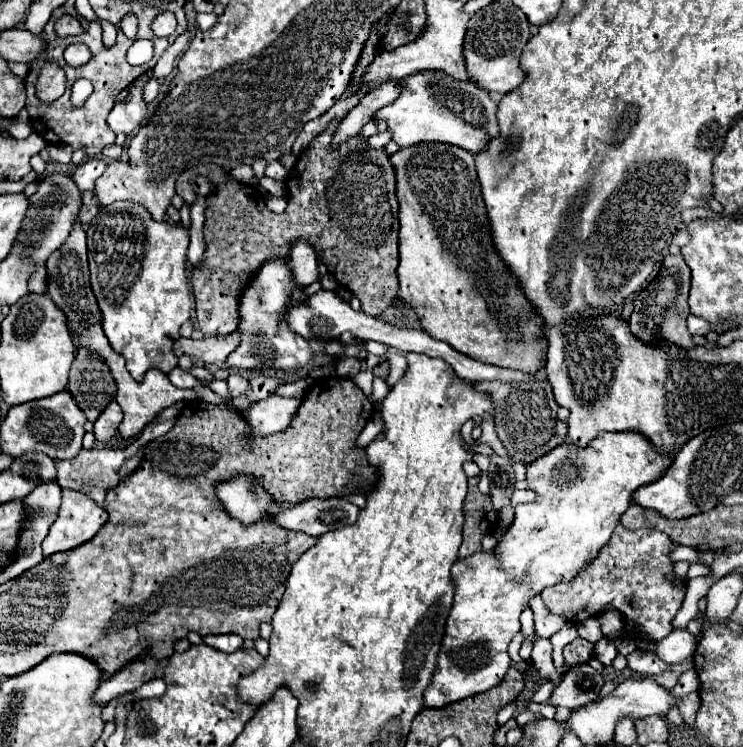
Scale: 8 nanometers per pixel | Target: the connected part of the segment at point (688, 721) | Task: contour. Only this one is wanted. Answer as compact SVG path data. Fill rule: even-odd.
M698 693L688 695L684 701L678 703L678 707L680 707L684 724L692 727L694 719L696 719L696 711L698 711L698 707L700 707L700 697L698 697Z

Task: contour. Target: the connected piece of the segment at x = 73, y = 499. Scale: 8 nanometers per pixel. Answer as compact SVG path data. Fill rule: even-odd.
M62 489L62 507L42 543L44 555L68 551L92 539L106 523L106 511L88 495L74 489Z

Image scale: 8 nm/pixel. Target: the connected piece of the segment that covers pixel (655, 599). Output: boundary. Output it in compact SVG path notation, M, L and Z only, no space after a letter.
M618 525L610 543L600 549L600 555L586 567L586 571L580 571L580 575L568 583L558 583L542 591L544 605L550 613L554 605L558 611L554 615L568 621L582 619L582 615L590 617L608 609L618 609L630 631L642 631L650 635L650 639L662 641L672 631L670 621L682 605L686 587L686 581L672 573L674 563L670 561L670 551L674 547L676 545L668 535L660 531L628 531Z

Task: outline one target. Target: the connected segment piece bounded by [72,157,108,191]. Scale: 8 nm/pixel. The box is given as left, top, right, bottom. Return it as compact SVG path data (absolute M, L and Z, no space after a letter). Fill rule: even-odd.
M90 157L86 163L78 165L78 169L74 171L72 179L76 179L80 183L82 191L92 191L96 179L102 175L102 171L108 167L108 163L102 157Z

